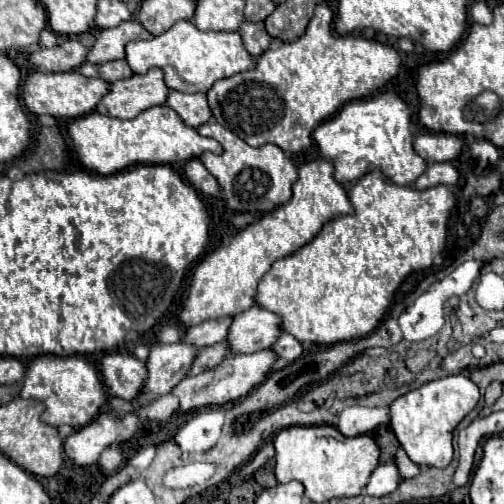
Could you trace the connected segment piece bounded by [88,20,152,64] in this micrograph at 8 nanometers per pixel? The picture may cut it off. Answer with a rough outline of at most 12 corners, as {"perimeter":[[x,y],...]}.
{"perimeter":[[138,20],[102,28],[88,50],[88,62],[124,58],[130,40],[152,38]]}

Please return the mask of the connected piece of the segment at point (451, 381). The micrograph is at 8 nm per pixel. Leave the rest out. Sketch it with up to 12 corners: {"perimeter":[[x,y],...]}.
{"perimeter":[[450,374],[392,402],[412,462],[444,468],[478,386]]}

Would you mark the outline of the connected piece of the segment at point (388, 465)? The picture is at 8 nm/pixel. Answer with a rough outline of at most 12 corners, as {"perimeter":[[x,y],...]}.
{"perimeter":[[392,460],[378,464],[366,494],[386,496],[398,488],[400,474]]}

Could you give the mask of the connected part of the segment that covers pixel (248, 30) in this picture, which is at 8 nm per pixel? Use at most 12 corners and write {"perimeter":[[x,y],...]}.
{"perimeter":[[242,22],[238,34],[252,58],[270,46],[264,22]]}

